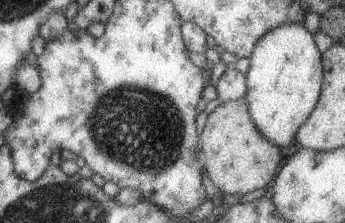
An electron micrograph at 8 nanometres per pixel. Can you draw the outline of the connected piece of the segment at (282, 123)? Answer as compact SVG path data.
M283 23L266 32L249 56L244 96L248 111L261 136L279 148L295 142L296 132L312 113L320 95L321 54L312 37L302 23Z

